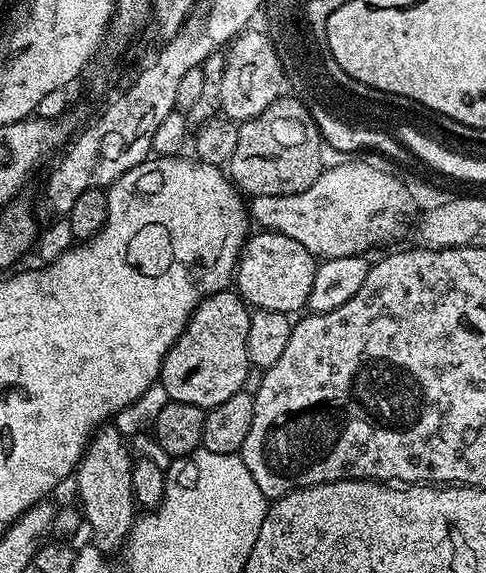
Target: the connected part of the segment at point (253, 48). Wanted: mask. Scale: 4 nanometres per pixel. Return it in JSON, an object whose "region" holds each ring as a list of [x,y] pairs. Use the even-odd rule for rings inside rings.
{"region":[[[244,30],[229,44],[227,61],[221,74],[221,112],[234,122],[257,118],[266,108],[279,99],[279,78],[284,74],[276,54],[276,41],[263,32]]]}

